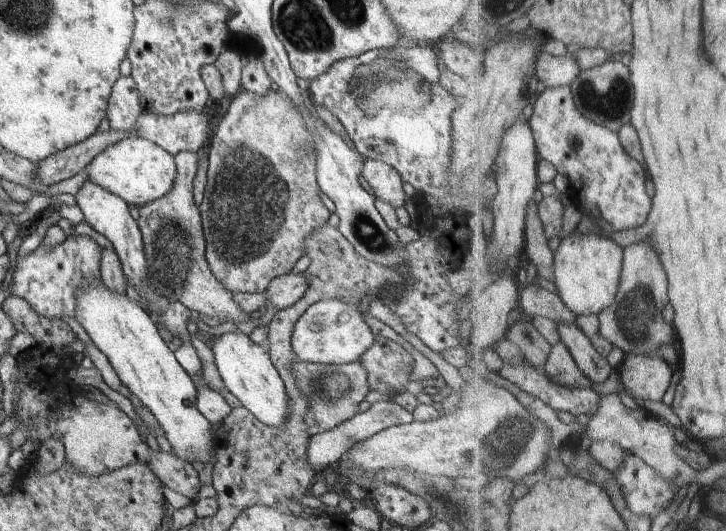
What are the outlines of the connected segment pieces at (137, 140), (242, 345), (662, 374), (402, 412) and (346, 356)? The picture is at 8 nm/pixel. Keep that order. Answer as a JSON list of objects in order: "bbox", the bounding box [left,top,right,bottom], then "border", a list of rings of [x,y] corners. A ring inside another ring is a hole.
[{"bbox":[86,136,176,207],"border":[[[128,136],[102,150],[86,166],[88,181],[115,194],[132,207],[156,201],[170,192],[176,178],[174,155],[142,136]]]},{"bbox":[212,328,289,428],"border":[[[239,328],[238,331],[214,337],[212,352],[226,388],[240,400],[242,406],[268,426],[278,428],[282,424],[289,424],[288,393],[265,345],[255,344],[249,337],[249,331]]]},{"bbox":[620,355,674,400],"border":[[[629,355],[621,364],[620,374],[627,394],[643,400],[664,400],[674,384],[674,368],[660,356]]]},{"bbox":[307,400,412,472],"border":[[[394,400],[372,403],[368,410],[354,415],[354,418],[346,419],[346,422],[342,422],[340,426],[335,426],[334,430],[320,431],[317,434],[313,434],[307,446],[308,464],[310,464],[312,472],[318,472],[318,470],[332,471],[333,466],[343,454],[356,444],[360,444],[388,427],[405,425],[412,421],[412,412],[404,409]]]},{"bbox":[291,300,374,365],"border":[[[320,300],[312,304],[295,324],[291,345],[298,360],[317,365],[347,365],[350,362],[361,362],[364,353],[373,345],[374,334],[366,321],[360,316],[357,307],[339,300]]]}]

